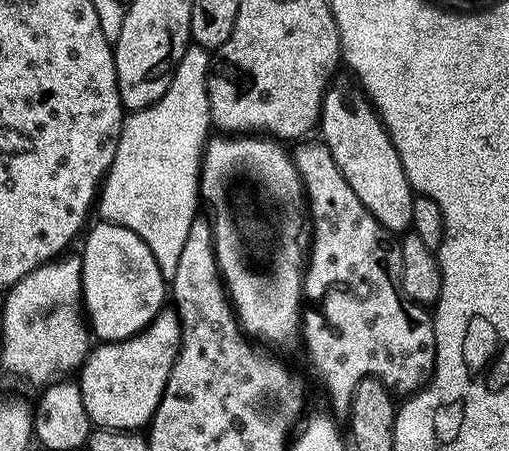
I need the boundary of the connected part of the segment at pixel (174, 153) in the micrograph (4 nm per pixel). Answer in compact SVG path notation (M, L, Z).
M189 46L186 54L182 54L182 62L176 67L174 78L170 82L170 90L155 104L141 112L131 113L125 119L123 129L115 145L116 157L112 163L112 173L105 179L102 191L98 196L98 212L110 224L126 226L126 230L134 230L134 234L145 238L151 237L151 232L160 236L168 236L172 232L172 224L168 220L152 220L152 192L160 188L164 196L172 196L177 192L184 196L193 191L192 176L199 177L206 164L206 149L210 143L208 135L214 132L212 123L212 107L208 97L208 79L212 77L214 63L213 53Z

